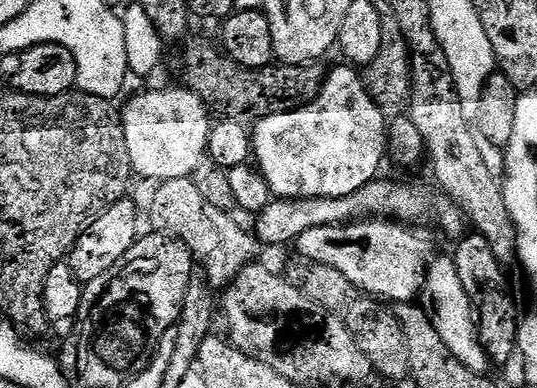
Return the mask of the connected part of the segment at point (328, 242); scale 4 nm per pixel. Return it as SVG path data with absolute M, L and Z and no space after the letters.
M363 219L352 221L348 225L312 227L312 231L304 231L304 235L298 237L296 253L297 256L307 257L316 263L336 267L336 271L340 271L348 283L375 299L386 303L414 301L424 288L425 272L435 250L433 251L433 235L426 229L413 229L412 226L413 224L399 223L393 219Z

